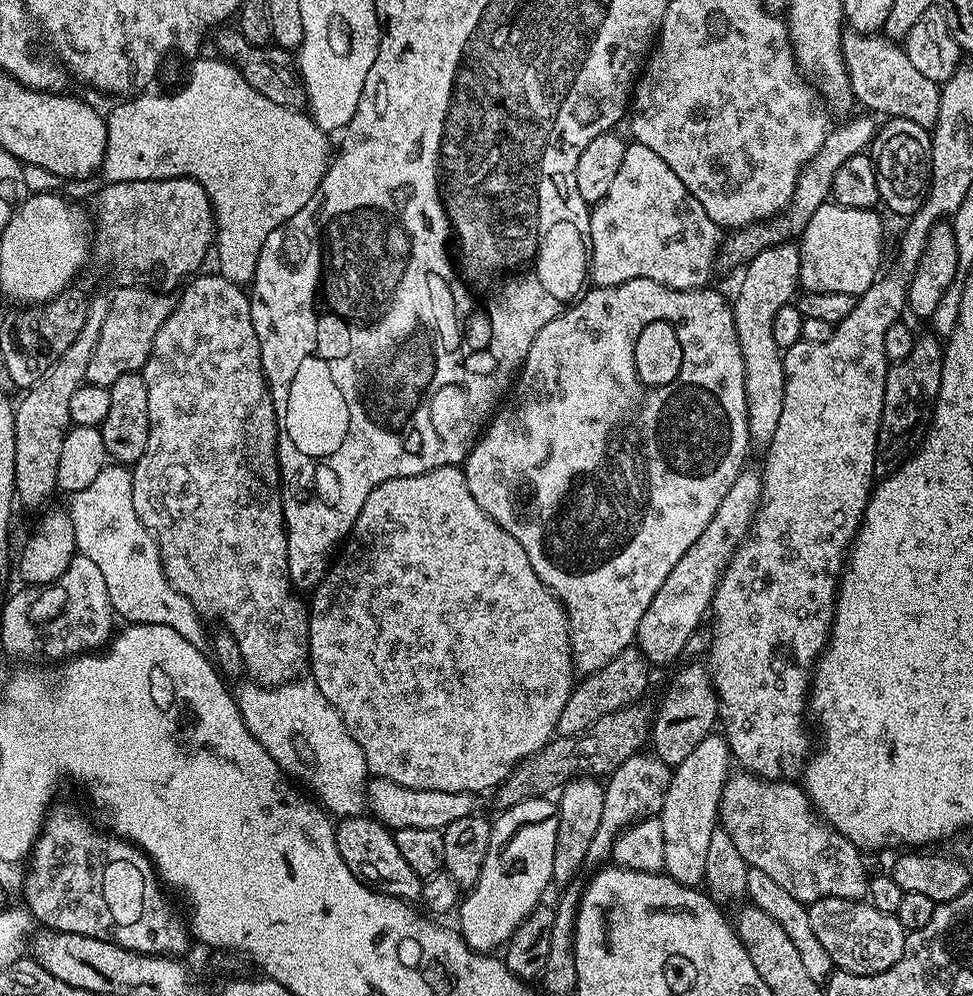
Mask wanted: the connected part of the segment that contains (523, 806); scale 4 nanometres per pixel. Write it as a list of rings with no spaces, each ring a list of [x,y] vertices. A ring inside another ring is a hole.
[[[539,796],[533,800],[523,800],[513,808],[503,809],[497,820],[491,821],[492,833],[490,846],[486,850],[486,862],[482,862],[482,874],[474,888],[467,889],[466,895],[458,905],[460,937],[472,947],[473,952],[495,953],[503,949],[509,938],[518,930],[518,926],[541,903],[540,900],[553,883],[552,867],[554,866],[554,842],[556,841],[556,816],[551,799]]]

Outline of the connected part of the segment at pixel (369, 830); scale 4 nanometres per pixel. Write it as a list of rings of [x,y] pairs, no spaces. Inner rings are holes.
[[[366,814],[341,819],[335,829],[338,854],[342,854],[342,862],[350,866],[352,873],[366,887],[399,900],[420,900],[422,878],[414,874],[414,870],[410,870],[410,865],[403,860],[393,829]]]

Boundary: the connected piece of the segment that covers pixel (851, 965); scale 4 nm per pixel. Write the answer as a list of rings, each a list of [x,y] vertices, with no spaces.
[[[822,898],[807,905],[807,909],[814,935],[839,971],[859,976],[882,974],[902,958],[906,933],[896,916],[882,914],[864,900],[846,898]]]

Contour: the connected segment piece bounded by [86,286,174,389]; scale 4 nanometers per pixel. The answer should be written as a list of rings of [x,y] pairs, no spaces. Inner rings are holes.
[[[120,286],[116,293],[111,293],[106,322],[102,322],[102,334],[98,334],[98,346],[94,346],[90,366],[86,366],[87,383],[109,389],[114,382],[118,382],[118,378],[122,378],[122,374],[140,372],[145,362],[152,357],[154,334],[158,334],[158,326],[162,326],[162,322],[166,322],[166,318],[172,313],[174,300],[171,295],[161,294],[151,287],[140,287],[144,286]]]

